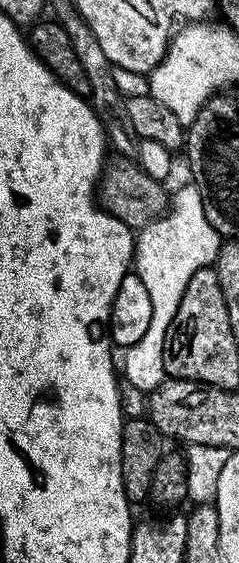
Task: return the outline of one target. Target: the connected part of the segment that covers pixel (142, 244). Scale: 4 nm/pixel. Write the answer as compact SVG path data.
M187 183L177 193L173 192L170 197L168 211L161 215L157 221L150 223L145 229L139 230L134 237L134 271L142 279L146 291L150 295L150 331L138 339L129 349L123 350L124 369L122 365L123 380L134 383L134 387L145 391L157 389L166 379L164 371L164 340L166 331L178 311L178 303L182 303L182 291L186 291L186 283L190 283L194 271L207 269L215 262L218 251L222 244L220 234L214 231L210 219L206 219L206 211L202 207L202 195L195 183Z

